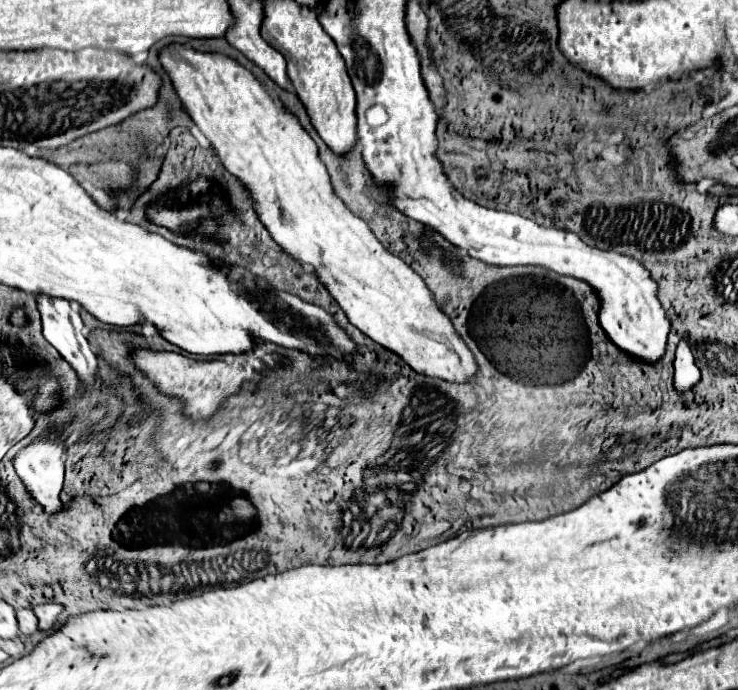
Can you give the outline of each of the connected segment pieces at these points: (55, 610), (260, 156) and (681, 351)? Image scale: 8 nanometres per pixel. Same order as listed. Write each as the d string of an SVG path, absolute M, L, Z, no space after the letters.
M42 603L42 605L34 605L32 611L38 617L40 631L50 631L54 627L58 615L64 611L64 607L60 603Z
M172 43L162 47L158 59L168 73L186 113L210 139L222 165L250 189L256 201L258 217L274 241L300 263L314 267L318 279L344 309L350 323L376 343L398 353L418 373L426 375L430 369L430 377L442 377L448 381L464 381L472 377L476 373L476 361L466 343L454 333L450 319L436 307L436 301L432 299L428 287L424 287L424 281L402 259L388 253L374 237L370 227L352 215L334 195L326 167L318 159L316 143L304 131L298 117L286 107L276 105L274 97L264 89L264 85L246 67L224 53L204 53L192 49L190 45Z
M688 333L680 339L674 359L674 387L676 391L686 391L700 381L700 369L694 363L694 355L688 343Z

